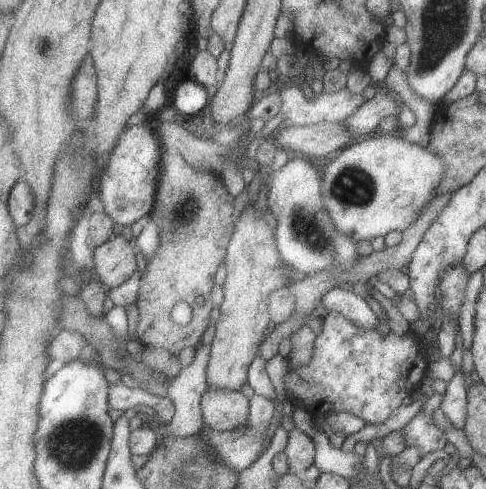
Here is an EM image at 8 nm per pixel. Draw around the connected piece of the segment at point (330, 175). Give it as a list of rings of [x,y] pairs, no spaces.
[[[381,133],[377,137],[368,137],[368,140],[342,148],[335,160],[327,162],[326,168],[322,169],[323,179],[321,191],[323,203],[325,209],[330,213],[332,222],[336,225],[336,228],[338,228],[340,232],[351,236],[356,242],[359,242],[360,240],[371,240],[376,236],[385,237],[389,232],[403,231],[404,229],[407,229],[410,225],[413,225],[414,222],[418,220],[418,217],[421,216],[425,206],[429,205],[430,202],[434,200],[435,191],[441,185],[444,173],[446,172],[446,167],[447,164],[443,159],[443,156],[441,154],[431,153],[427,146],[425,147],[419,144],[414,144],[414,142],[410,142],[409,140],[405,140],[405,137],[402,133]]]

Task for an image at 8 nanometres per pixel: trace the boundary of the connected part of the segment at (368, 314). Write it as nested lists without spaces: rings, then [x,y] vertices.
[[[348,286],[334,287],[327,290],[322,297],[321,303],[330,312],[342,313],[346,318],[354,322],[359,327],[373,329],[378,326],[378,316],[365,298],[350,290]]]

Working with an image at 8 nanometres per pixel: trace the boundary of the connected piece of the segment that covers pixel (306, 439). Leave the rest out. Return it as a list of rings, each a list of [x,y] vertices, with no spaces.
[[[293,429],[289,433],[289,441],[285,448],[289,472],[304,472],[315,463],[315,444],[310,435]]]

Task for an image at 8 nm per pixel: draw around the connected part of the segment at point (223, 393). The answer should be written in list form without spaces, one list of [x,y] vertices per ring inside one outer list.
[[[212,387],[201,398],[204,426],[227,431],[244,426],[249,417],[249,398],[240,390]]]

